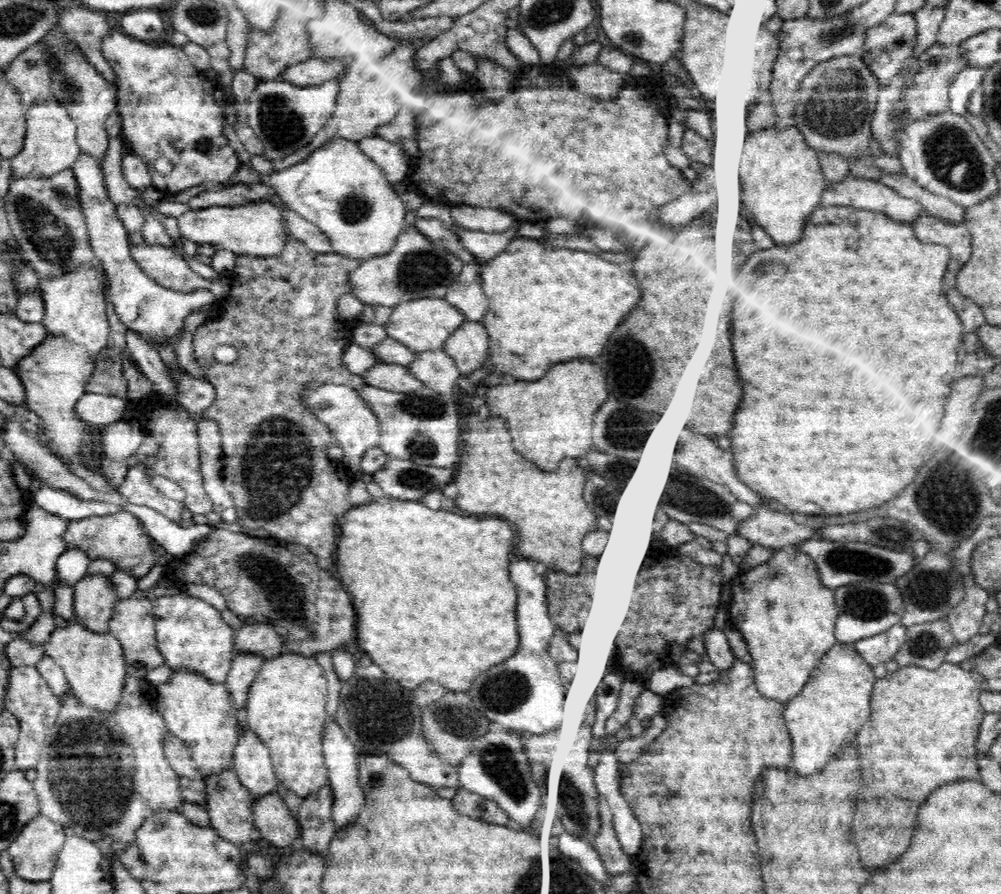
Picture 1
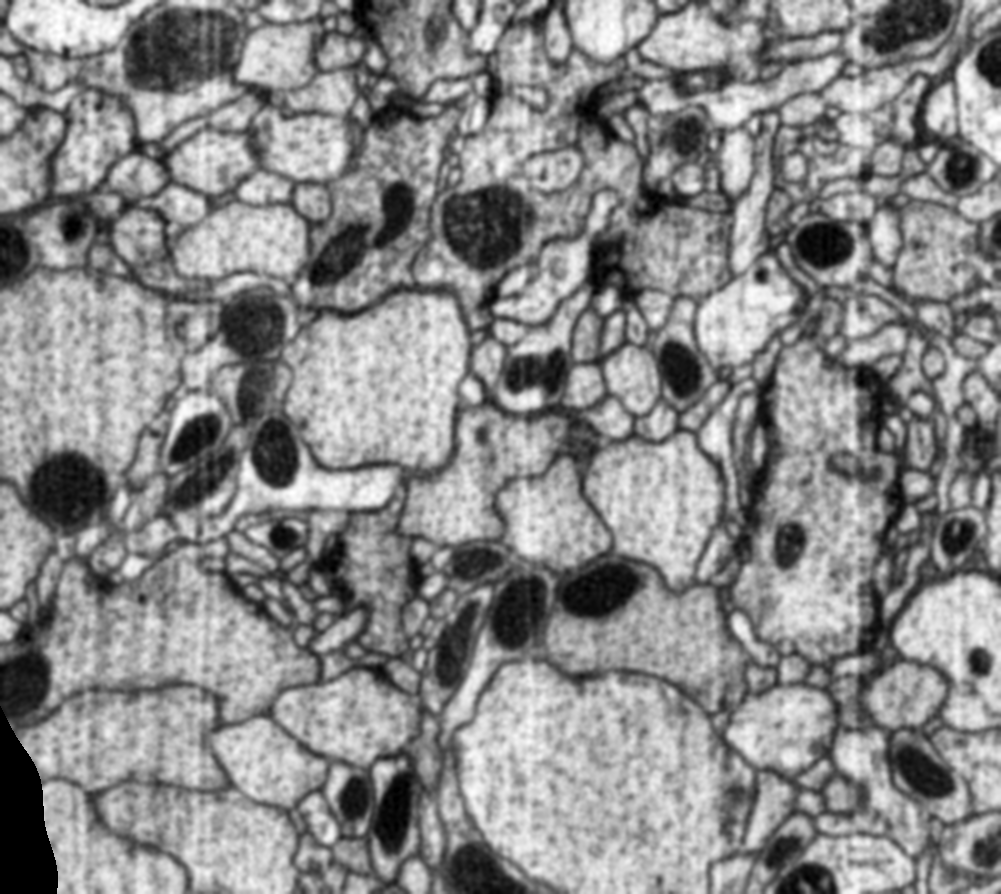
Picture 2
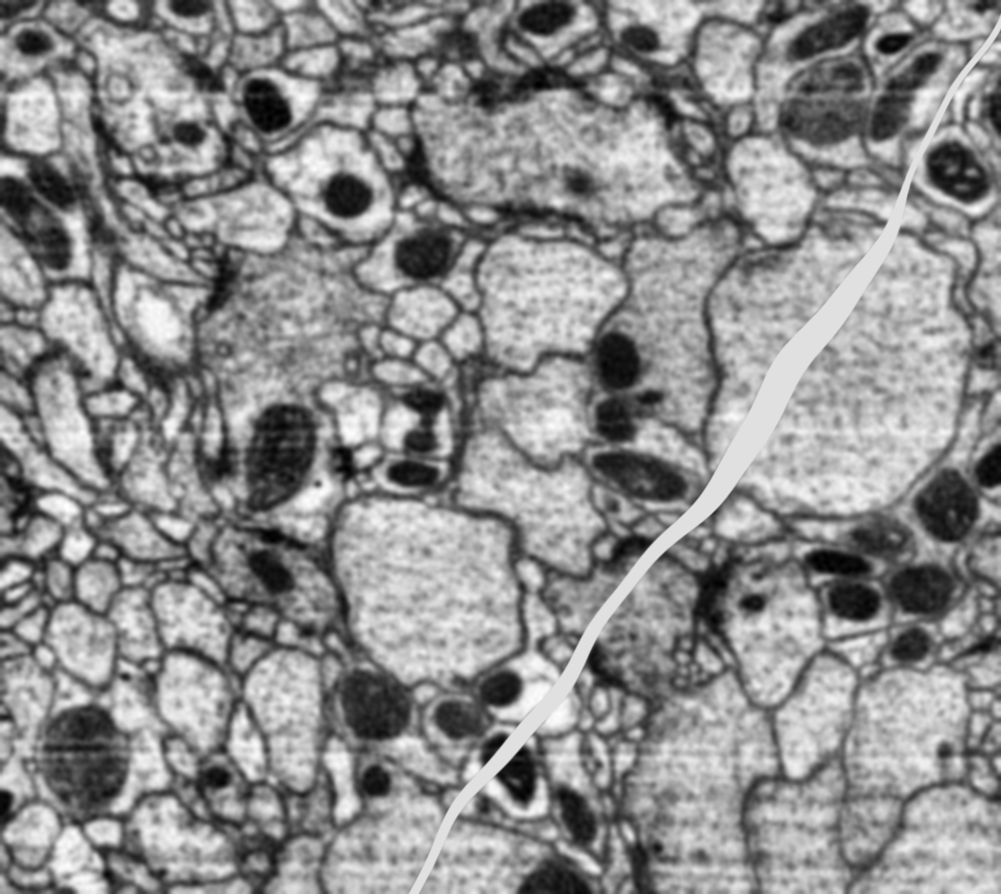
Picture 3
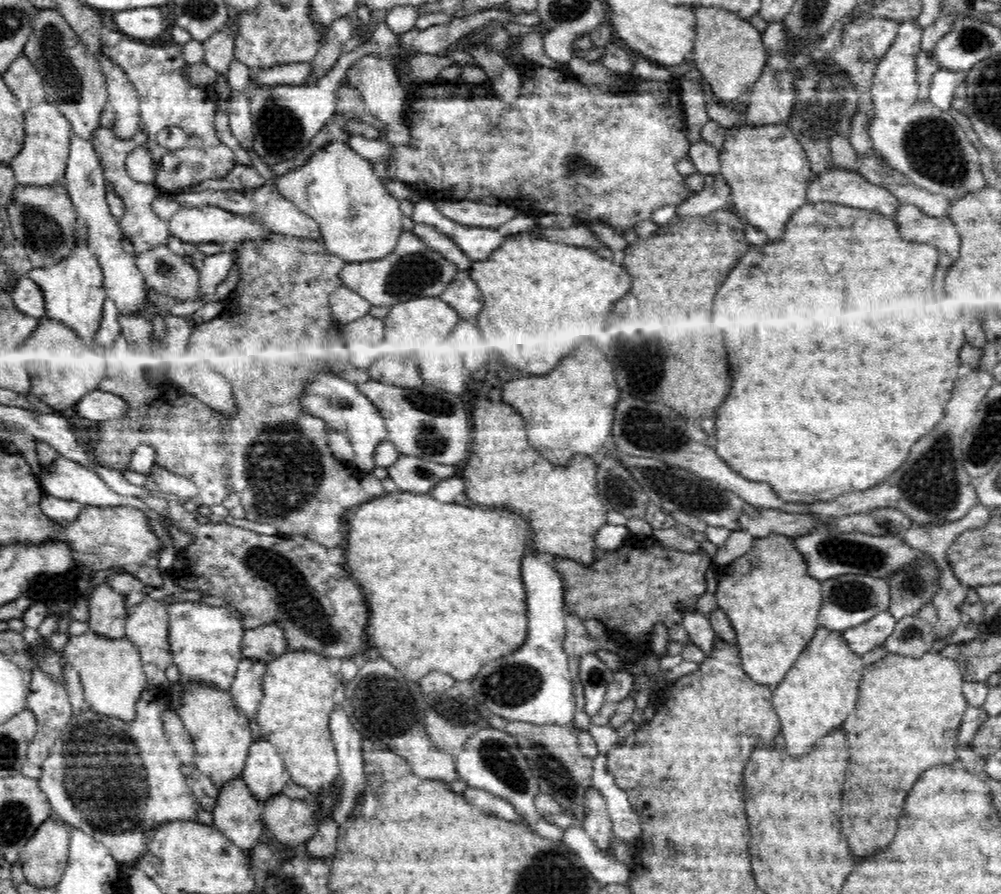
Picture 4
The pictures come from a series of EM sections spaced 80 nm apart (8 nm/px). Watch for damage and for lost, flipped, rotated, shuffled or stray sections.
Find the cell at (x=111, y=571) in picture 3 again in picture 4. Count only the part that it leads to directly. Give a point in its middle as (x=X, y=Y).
(x=107, y=608)

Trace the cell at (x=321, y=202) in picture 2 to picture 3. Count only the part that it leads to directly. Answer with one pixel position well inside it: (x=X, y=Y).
(x=260, y=621)

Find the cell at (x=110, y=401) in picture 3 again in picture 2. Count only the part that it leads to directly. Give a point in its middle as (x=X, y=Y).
(x=558, y=42)

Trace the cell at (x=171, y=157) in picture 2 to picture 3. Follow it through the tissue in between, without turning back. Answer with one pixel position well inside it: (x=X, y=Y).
(x=193, y=697)

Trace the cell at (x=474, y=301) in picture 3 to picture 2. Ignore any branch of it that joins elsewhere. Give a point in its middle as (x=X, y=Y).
(x=657, y=426)

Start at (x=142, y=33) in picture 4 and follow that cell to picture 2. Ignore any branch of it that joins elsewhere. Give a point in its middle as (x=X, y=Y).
(x=940, y=112)

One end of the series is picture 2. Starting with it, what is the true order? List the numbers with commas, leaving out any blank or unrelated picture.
2, 4, 1, 3

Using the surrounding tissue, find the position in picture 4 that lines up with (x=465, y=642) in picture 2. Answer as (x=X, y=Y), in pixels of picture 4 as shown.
(x=694, y=487)

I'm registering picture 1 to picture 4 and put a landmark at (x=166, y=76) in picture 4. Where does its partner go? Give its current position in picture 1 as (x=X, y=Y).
(x=168, y=78)

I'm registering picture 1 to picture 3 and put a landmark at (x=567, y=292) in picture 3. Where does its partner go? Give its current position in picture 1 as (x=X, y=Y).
(x=580, y=304)

